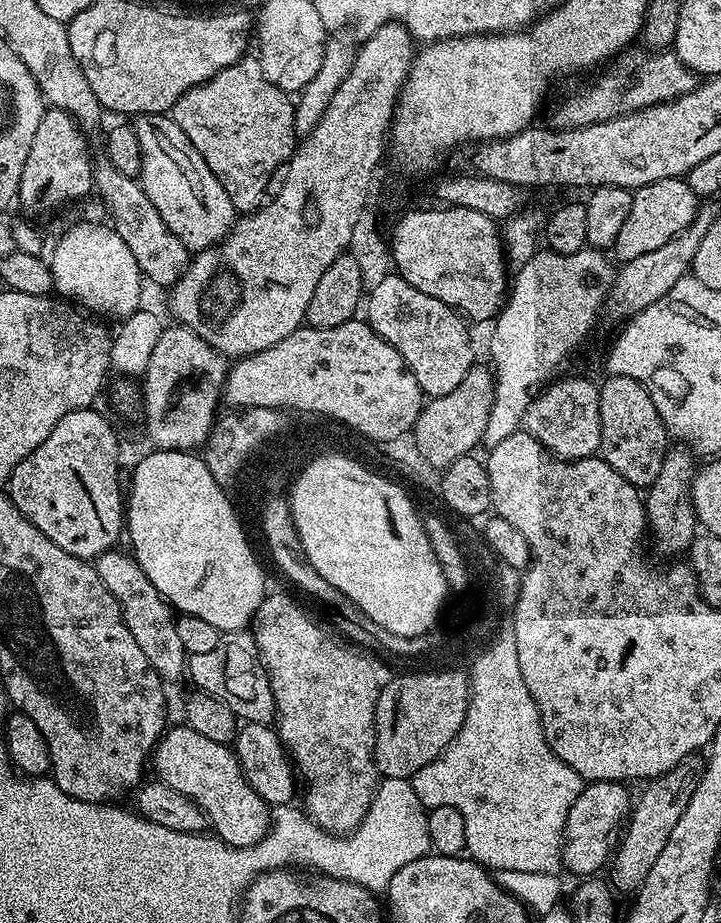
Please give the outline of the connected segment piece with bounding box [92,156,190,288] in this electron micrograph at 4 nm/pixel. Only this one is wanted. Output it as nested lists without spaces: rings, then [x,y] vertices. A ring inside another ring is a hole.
[[[100,156],[100,159],[97,157],[93,161],[92,185],[95,195],[100,196],[112,218],[111,227],[134,255],[141,275],[147,279],[149,277],[154,283],[165,288],[175,284],[190,262],[189,250],[162,222],[161,215],[146,197],[139,181],[118,171],[107,156]]]

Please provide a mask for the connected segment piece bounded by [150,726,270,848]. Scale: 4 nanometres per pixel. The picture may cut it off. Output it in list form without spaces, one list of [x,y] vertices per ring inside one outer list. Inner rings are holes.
[[[187,726],[169,727],[156,744],[150,764],[156,767],[155,775],[163,784],[186,794],[208,815],[211,831],[228,847],[254,846],[268,833],[269,805],[248,785],[229,745],[210,742],[210,738]]]

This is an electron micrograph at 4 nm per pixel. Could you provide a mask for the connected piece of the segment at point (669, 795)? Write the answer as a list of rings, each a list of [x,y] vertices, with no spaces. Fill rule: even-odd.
[[[685,762],[667,772],[665,776],[657,776],[655,780],[649,780],[643,785],[644,793],[637,800],[635,797],[622,832],[622,839],[610,860],[610,884],[617,893],[635,893],[646,874],[650,874],[650,869],[654,866],[658,854],[662,854],[662,849],[666,847],[666,841],[670,839],[678,818],[682,818],[686,806],[690,806],[690,794],[694,794],[697,779],[697,765],[695,768],[692,762]]]

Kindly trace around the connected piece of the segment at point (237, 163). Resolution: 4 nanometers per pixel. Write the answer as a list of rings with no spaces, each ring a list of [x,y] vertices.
[[[252,54],[244,55],[238,62],[226,66],[226,70],[186,90],[186,94],[182,94],[176,105],[172,107],[170,115],[175,124],[182,126],[182,134],[190,138],[194,150],[202,154],[214,178],[222,182],[222,190],[230,194],[230,202],[240,214],[254,212],[261,207],[265,199],[264,191],[267,190],[276,167],[278,172],[281,166],[287,165],[298,145],[296,104],[293,97],[266,78],[259,59]]]

